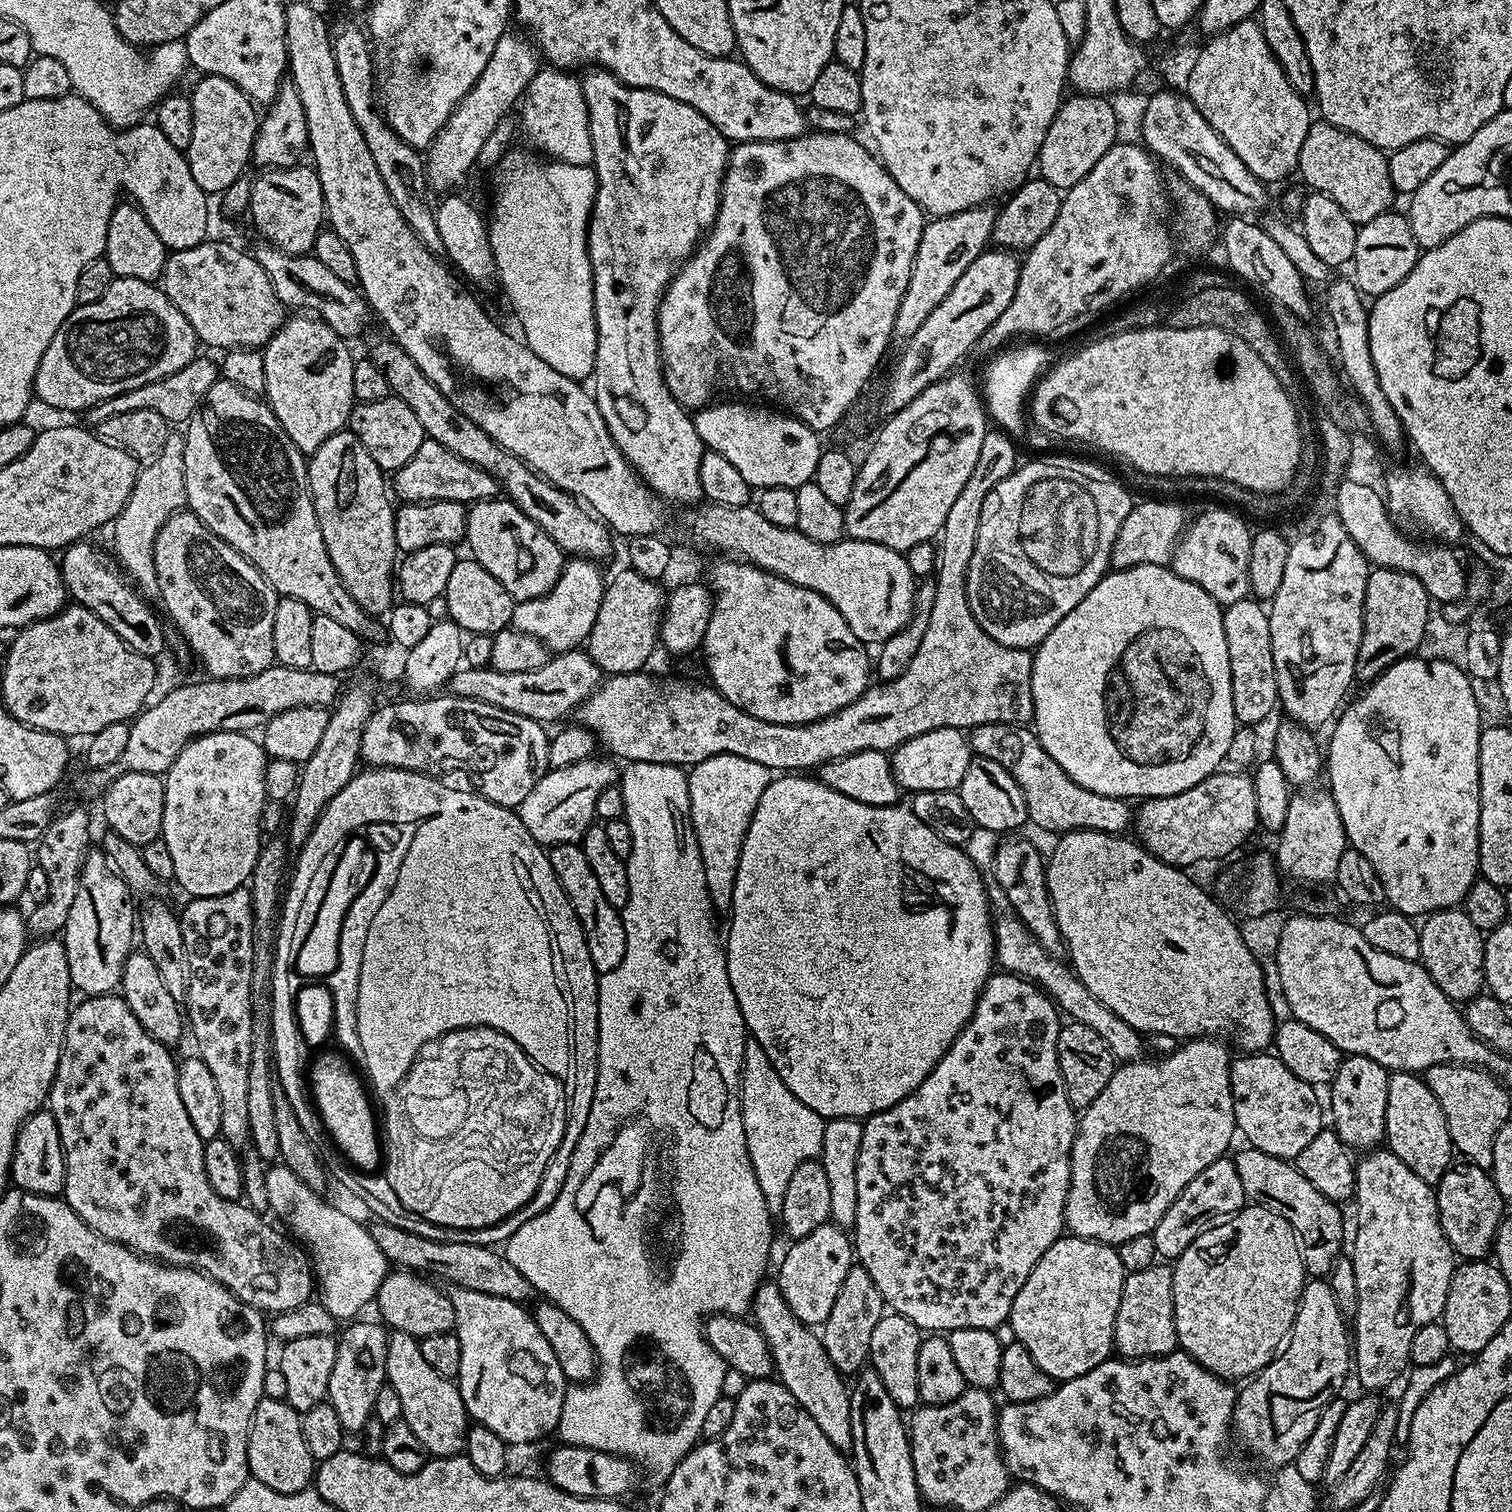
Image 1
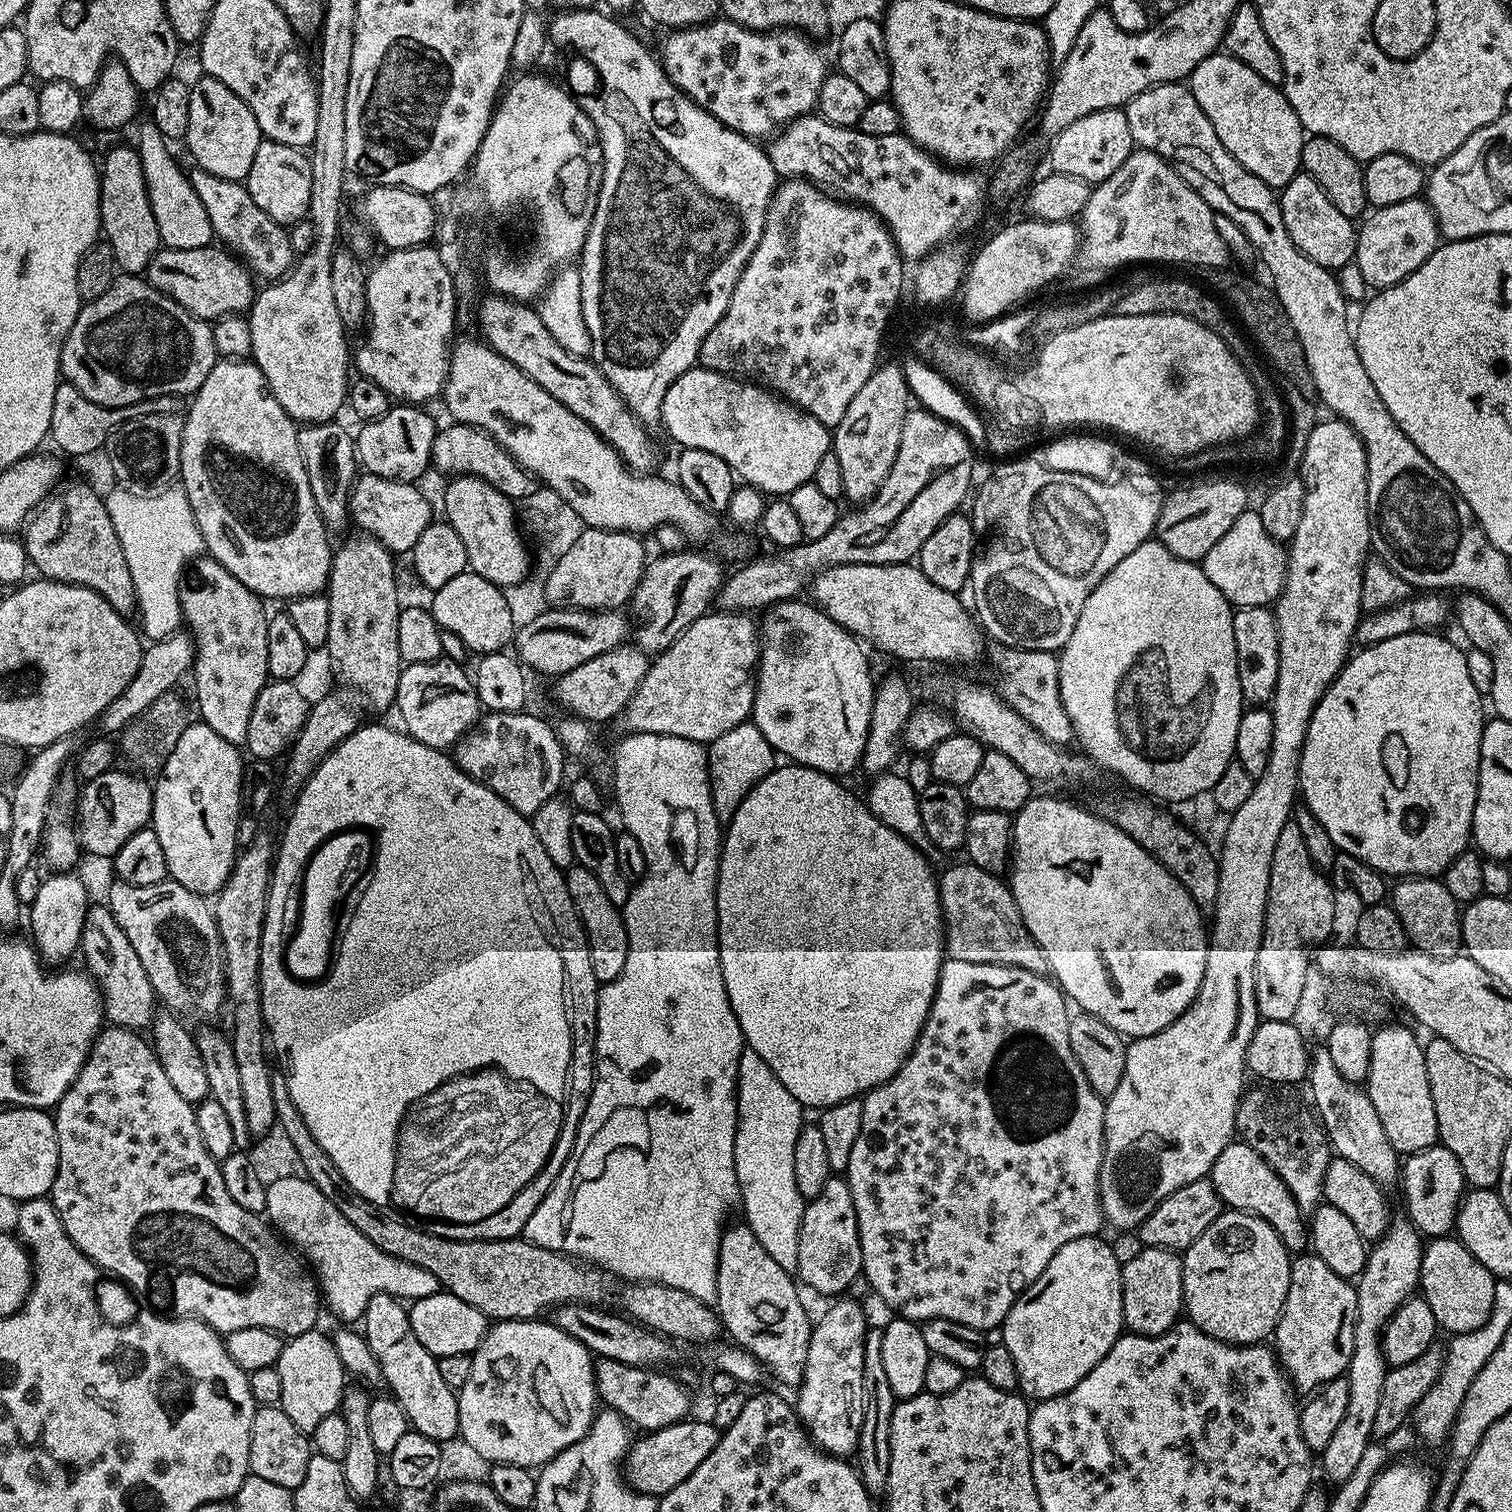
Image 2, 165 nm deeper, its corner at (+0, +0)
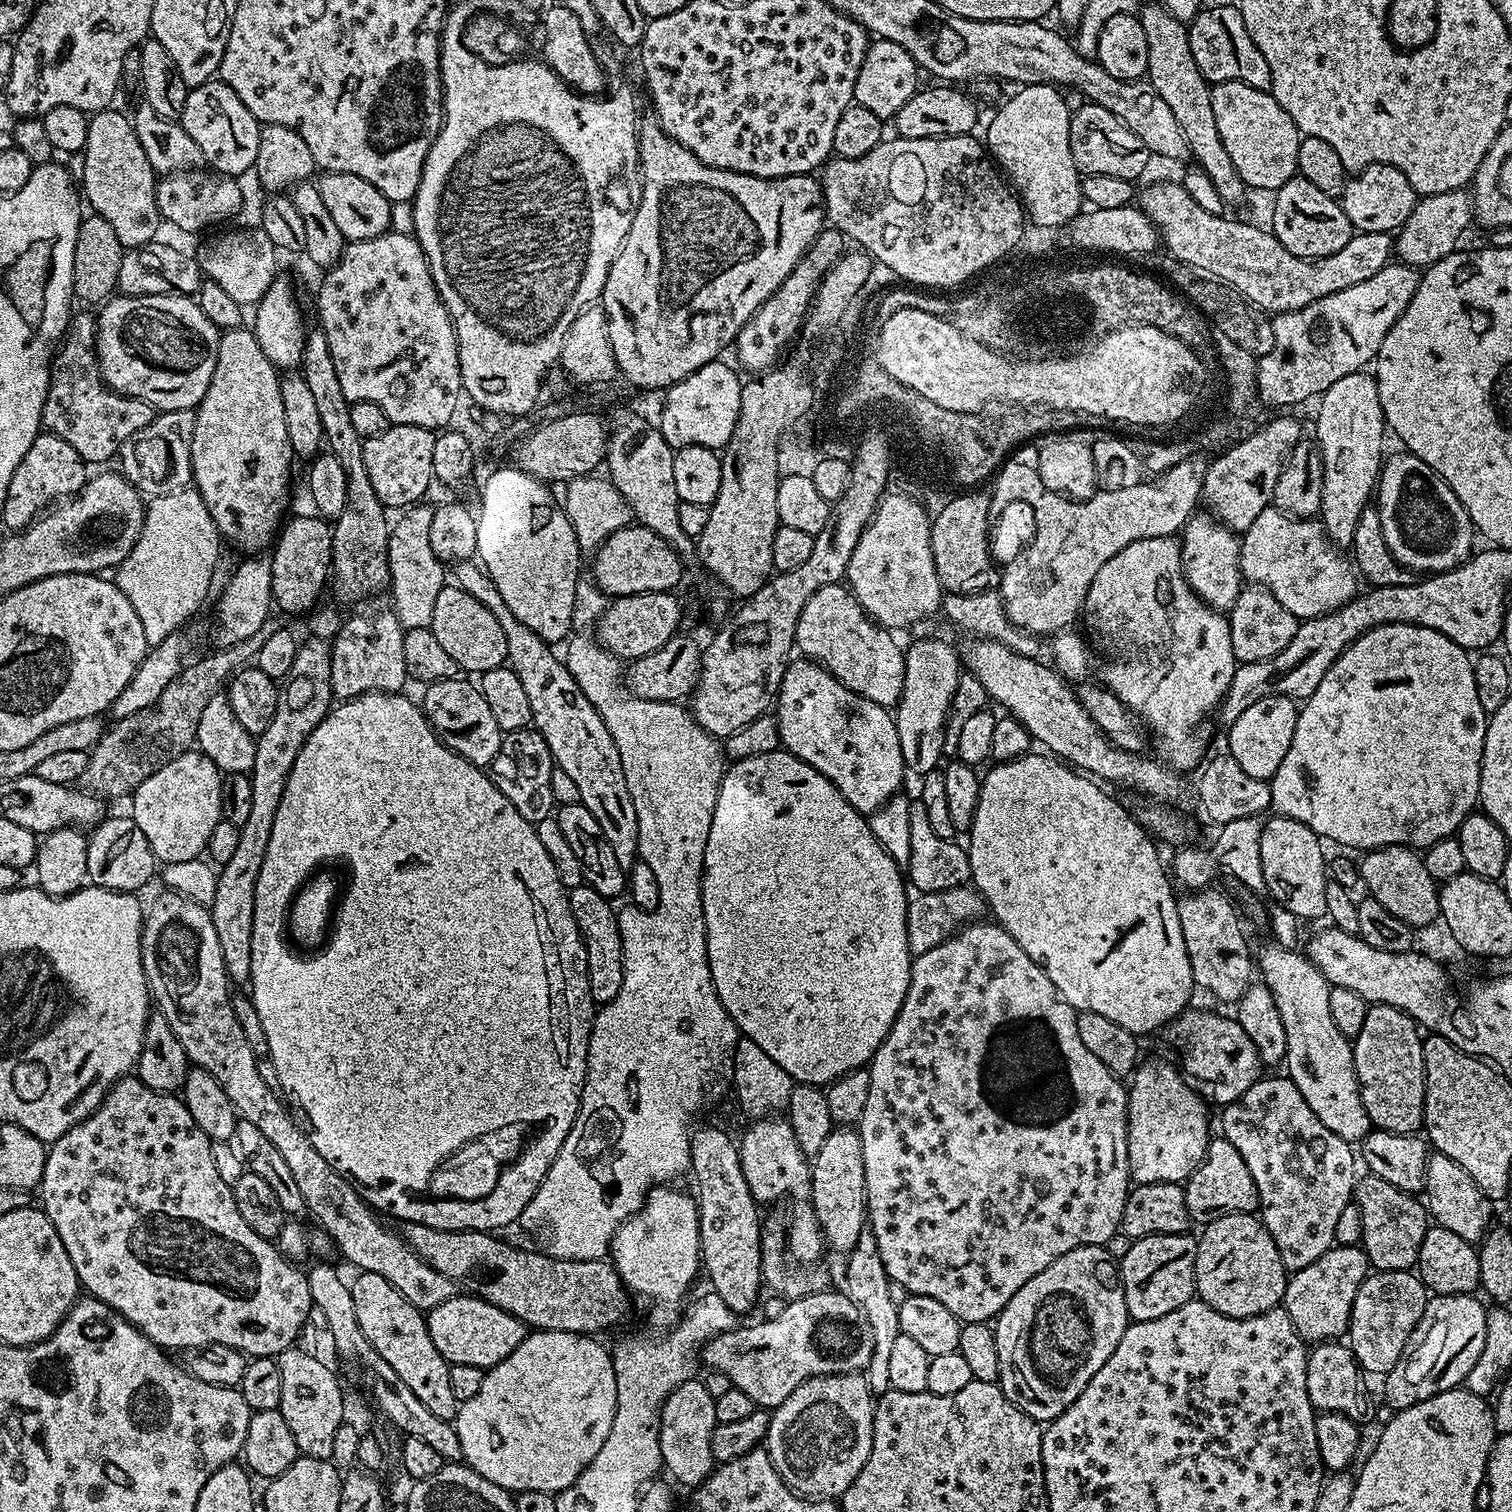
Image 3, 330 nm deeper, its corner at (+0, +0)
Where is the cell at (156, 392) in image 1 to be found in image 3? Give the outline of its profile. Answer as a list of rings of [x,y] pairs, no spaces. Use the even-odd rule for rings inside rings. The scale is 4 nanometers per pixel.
[[[80,312],[71,317],[68,331],[64,333],[63,343],[52,357],[52,373],[45,398],[43,427],[62,442],[70,442],[74,450],[78,450],[85,462],[92,460],[108,460],[117,455],[120,444],[130,438],[130,434],[138,434],[142,426],[150,426],[150,422],[158,415],[157,409],[146,402],[133,400],[131,396],[119,396],[117,392],[105,384],[99,371],[94,370],[94,341],[96,338],[96,316],[93,313]]]

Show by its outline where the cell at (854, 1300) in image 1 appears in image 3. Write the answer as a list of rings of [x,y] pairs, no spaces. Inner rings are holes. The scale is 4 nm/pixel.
[[[843,1372],[833,1376],[815,1376],[807,1380],[786,1402],[771,1413],[766,1437],[766,1451],[774,1470],[793,1492],[805,1498],[840,1498],[858,1478],[858,1470],[866,1466],[872,1445],[872,1410],[874,1394],[868,1385],[867,1375],[859,1372]]]

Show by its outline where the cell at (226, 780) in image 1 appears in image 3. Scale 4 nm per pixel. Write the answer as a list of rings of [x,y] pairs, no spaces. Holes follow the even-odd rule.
[[[189,750],[150,774],[132,793],[132,821],[146,834],[146,842],[161,865],[190,862],[205,855],[210,834],[222,819],[221,775],[210,758]]]

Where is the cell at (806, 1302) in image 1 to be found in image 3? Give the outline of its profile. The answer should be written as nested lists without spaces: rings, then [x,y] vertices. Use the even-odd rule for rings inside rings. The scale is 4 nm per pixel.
[[[852,1126],[833,1127],[830,1138],[816,1156],[811,1157],[812,1195],[810,1203],[824,1230],[824,1242],[841,1254],[847,1254],[866,1229],[866,1166],[862,1166],[862,1138]]]

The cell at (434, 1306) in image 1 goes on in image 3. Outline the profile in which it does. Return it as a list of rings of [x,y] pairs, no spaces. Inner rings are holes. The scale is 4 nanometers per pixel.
[[[453,1294],[446,1302],[427,1309],[426,1319],[430,1338],[438,1346],[438,1354],[449,1365],[493,1368],[524,1341],[526,1326],[514,1314],[506,1314],[498,1306],[480,1299],[475,1294]]]

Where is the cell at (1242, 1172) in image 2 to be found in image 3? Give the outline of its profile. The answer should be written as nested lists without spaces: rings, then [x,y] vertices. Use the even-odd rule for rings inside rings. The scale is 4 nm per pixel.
[[[1223,1138],[1209,1139],[1204,1161],[1188,1177],[1184,1193],[1186,1210],[1190,1210],[1190,1218],[1196,1226],[1239,1212],[1252,1214],[1260,1206],[1254,1178],[1250,1178],[1250,1170],[1246,1167],[1246,1162],[1242,1162],[1242,1154],[1238,1154],[1238,1150],[1234,1150],[1234,1146],[1230,1146],[1230,1142]]]

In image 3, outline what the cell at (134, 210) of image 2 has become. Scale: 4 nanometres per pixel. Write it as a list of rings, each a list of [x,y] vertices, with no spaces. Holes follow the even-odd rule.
[[[105,110],[91,113],[86,134],[86,146],[82,153],[84,158],[84,171],[82,173],[82,196],[95,215],[106,218],[110,222],[118,242],[127,250],[140,248],[144,244],[153,243],[157,239],[156,231],[162,225],[162,217],[156,201],[156,186],[158,177],[156,171],[150,166],[150,158],[142,151],[138,143],[138,134],[134,134],[134,126],[127,115],[120,112]]]

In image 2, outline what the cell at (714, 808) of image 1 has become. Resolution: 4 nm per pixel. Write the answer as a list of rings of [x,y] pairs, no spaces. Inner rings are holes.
[[[751,722],[734,726],[734,730],[726,730],[722,738],[711,741],[708,750],[708,785],[712,788],[712,801],[716,817],[722,822],[732,819],[734,810],[746,798],[752,787],[766,774],[770,774],[777,767],[778,756],[773,752],[770,742],[762,738],[762,730]]]

